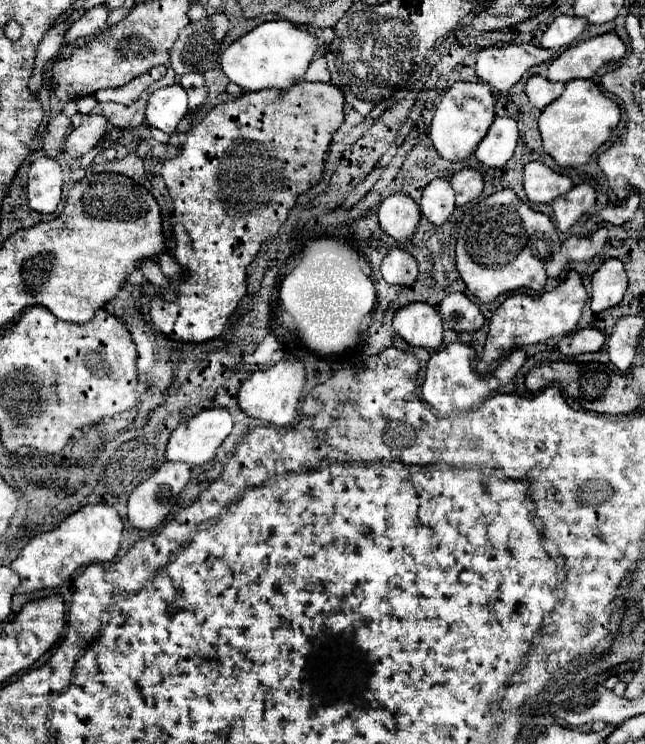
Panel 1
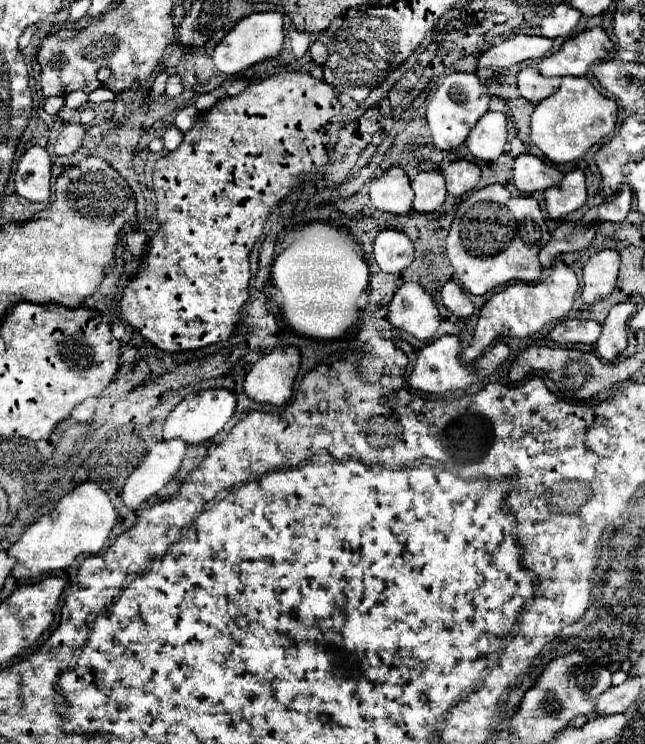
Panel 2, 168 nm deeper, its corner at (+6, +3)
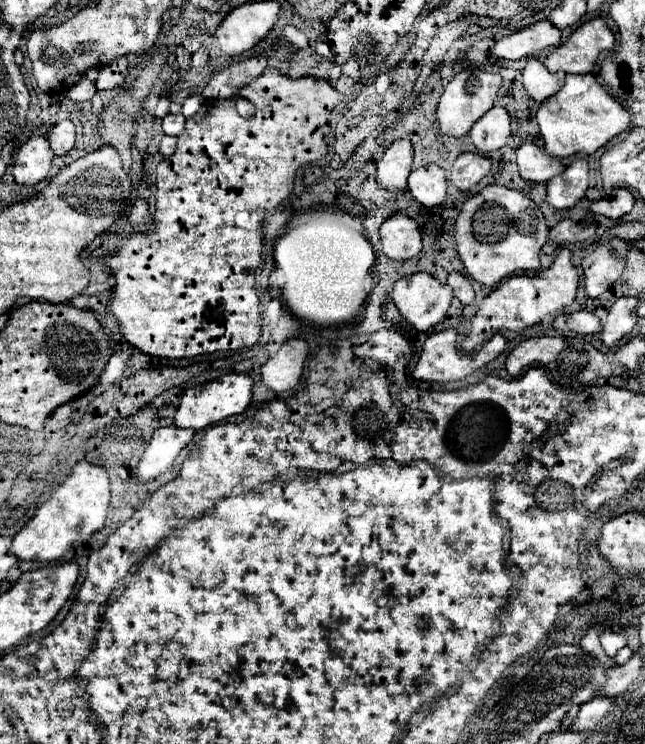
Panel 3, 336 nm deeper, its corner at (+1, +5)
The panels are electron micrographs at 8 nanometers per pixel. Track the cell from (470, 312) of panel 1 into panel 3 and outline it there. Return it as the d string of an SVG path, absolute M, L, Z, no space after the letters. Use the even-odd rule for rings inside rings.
M452 272L448 276L448 284L450 284L454 296L462 304L472 304L474 302L474 288L472 288L472 284L470 284L470 280L466 276L462 276L460 272Z

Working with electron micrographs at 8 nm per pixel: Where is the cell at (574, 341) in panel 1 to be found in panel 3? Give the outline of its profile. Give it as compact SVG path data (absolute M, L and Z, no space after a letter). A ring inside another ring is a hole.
M590 312L560 314L560 316L554 318L552 326L558 332L576 332L576 334L596 334L602 328L600 320Z

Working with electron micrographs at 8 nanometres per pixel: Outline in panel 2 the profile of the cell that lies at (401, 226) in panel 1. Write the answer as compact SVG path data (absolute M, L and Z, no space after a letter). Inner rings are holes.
M391 166L379 178L371 180L369 196L377 210L389 214L407 214L413 202L411 182L401 166Z

